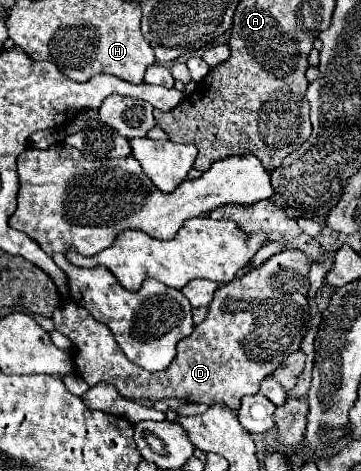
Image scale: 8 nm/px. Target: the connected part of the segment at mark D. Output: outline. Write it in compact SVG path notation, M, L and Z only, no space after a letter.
M283 250L271 256L265 264L251 270L249 274L235 278L233 282L221 286L211 304L205 320L197 324L191 336L183 338L177 346L175 360L167 370L161 372L147 372L135 366L115 342L111 330L97 322L83 306L67 302L59 310L53 312L51 320L55 330L65 334L75 348L73 364L75 372L89 384L95 386L99 382L111 382L123 398L131 400L183 400L183 402L207 404L207 406L227 406L231 410L239 408L239 400L247 394L257 394L259 382L269 376L275 368L279 368L291 352L299 350L299 342L307 332L309 324L309 304L307 304L307 290L309 290L309 258L299 250Z

